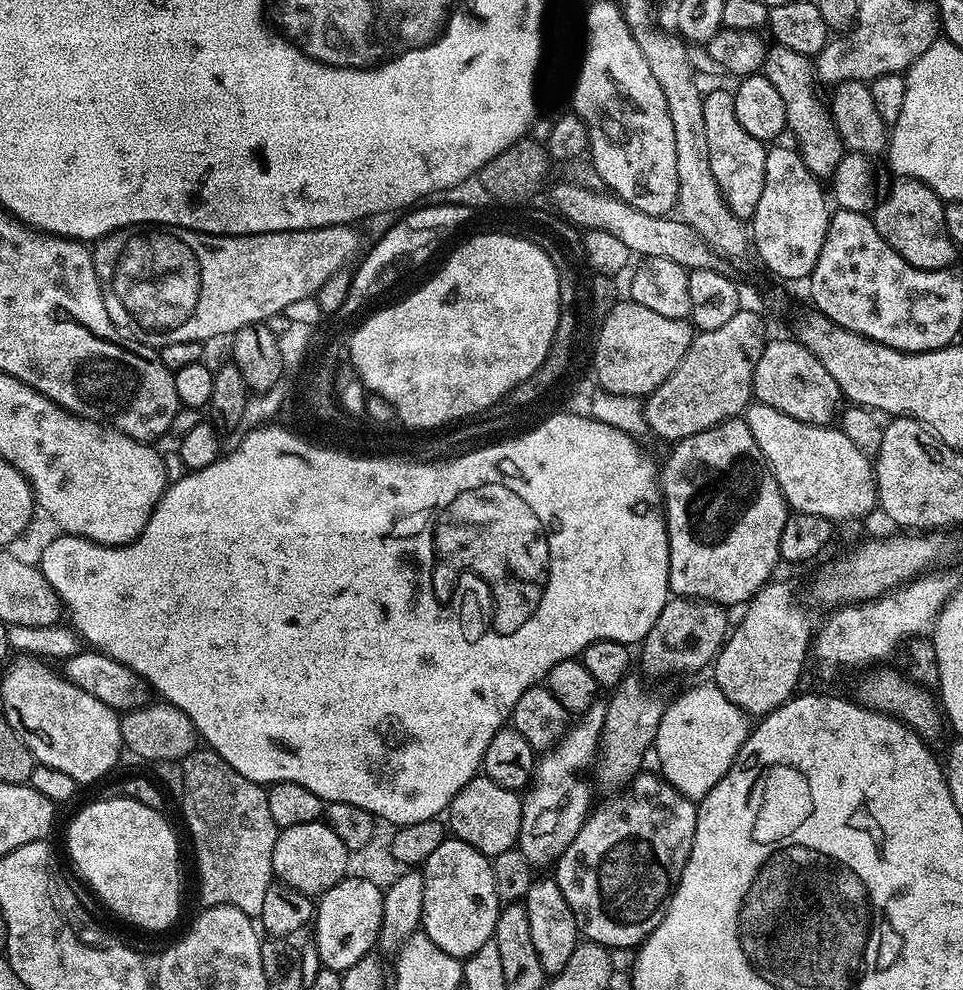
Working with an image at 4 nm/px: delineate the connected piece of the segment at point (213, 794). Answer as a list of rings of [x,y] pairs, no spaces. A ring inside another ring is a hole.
[[[200,746],[189,753],[182,760],[184,766],[184,820],[188,823],[188,832],[192,835],[192,844],[196,847],[196,868],[200,871],[200,900],[204,908],[214,906],[234,906],[242,910],[246,915],[259,918],[262,914],[262,905],[266,890],[274,883],[274,873],[272,870],[272,859],[274,858],[274,842],[276,841],[277,827],[274,817],[270,815],[270,802],[268,801],[268,790],[265,785],[254,782],[250,778],[242,778],[234,766],[230,766],[216,752],[207,746]]]

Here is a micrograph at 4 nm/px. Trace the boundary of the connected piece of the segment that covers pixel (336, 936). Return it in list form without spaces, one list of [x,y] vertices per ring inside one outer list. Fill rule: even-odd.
[[[345,876],[337,884],[330,886],[330,890],[323,892],[314,908],[314,943],[321,965],[341,973],[354,966],[358,958],[373,951],[380,939],[383,905],[382,889],[366,878]]]

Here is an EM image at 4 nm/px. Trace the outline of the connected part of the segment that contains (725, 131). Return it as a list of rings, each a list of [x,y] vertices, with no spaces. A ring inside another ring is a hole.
[[[720,86],[705,95],[704,113],[714,182],[718,182],[720,193],[733,214],[745,222],[751,221],[754,210],[758,210],[758,202],[762,198],[762,182],[766,178],[768,148],[765,141],[754,138],[754,134],[746,134],[746,130],[738,126],[738,118],[734,114],[734,98],[727,87]]]

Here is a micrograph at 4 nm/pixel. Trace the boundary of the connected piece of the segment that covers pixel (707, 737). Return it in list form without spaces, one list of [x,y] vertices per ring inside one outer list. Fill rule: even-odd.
[[[707,683],[696,684],[693,688],[686,689],[676,701],[672,700],[667,705],[661,725],[658,726],[654,745],[654,754],[656,752],[656,760],[660,763],[659,775],[663,776],[670,786],[674,786],[674,790],[678,790],[687,800],[693,802],[700,801],[703,796],[710,794],[710,790],[714,790],[714,786],[718,786],[718,782],[726,774],[726,770],[730,770],[738,750],[746,742],[750,731],[748,713],[743,712],[738,706],[734,706],[734,702],[730,702],[730,698],[726,698],[726,694],[722,694],[722,690],[717,684]]]

